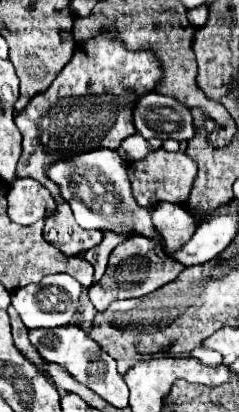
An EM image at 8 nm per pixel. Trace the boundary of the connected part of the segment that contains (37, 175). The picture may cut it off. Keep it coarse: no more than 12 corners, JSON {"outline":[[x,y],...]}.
{"outline":[[102,35],[16,115],[16,175],[46,185],[94,135],[116,151],[162,69]]}

